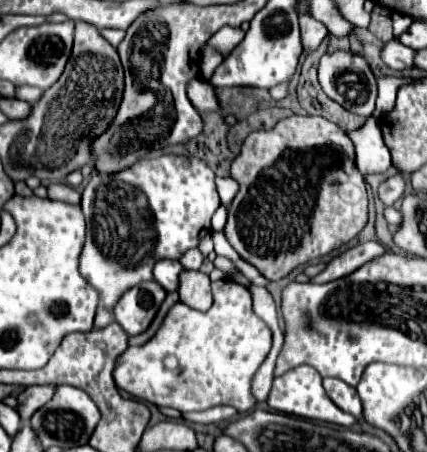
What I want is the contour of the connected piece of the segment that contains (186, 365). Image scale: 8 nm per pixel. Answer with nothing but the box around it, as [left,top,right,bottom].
[113,279,271,413]

